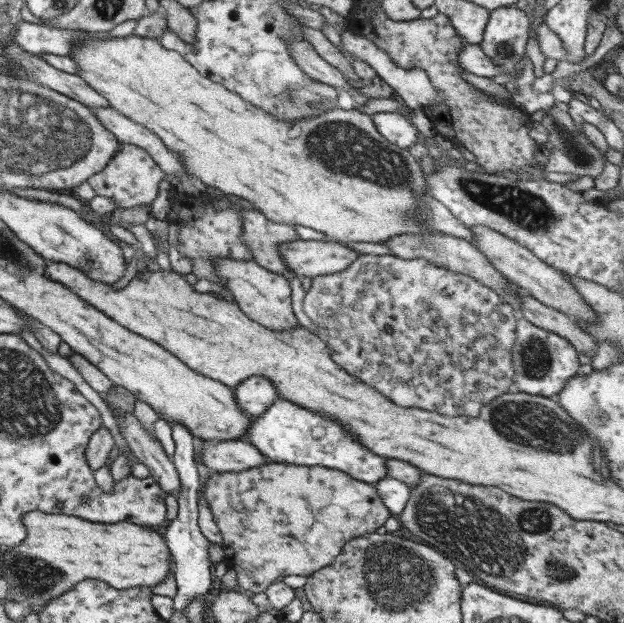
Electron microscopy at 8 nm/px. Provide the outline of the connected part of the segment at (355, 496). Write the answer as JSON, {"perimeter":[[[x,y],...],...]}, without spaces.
{"perimeter":[[[268,462],[264,465],[258,465],[258,467],[252,467],[252,469],[243,469],[243,471],[233,473],[210,473],[205,480],[202,494],[204,494],[204,500],[210,508],[212,519],[221,535],[221,547],[223,550],[222,562],[227,565],[227,569],[232,569],[236,574],[236,581],[238,587],[245,591],[250,591],[252,594],[262,593],[276,577],[284,577],[285,575],[302,575],[302,577],[308,577],[314,571],[322,569],[322,567],[328,565],[339,554],[339,550],[350,539],[358,537],[360,535],[369,534],[374,532],[377,527],[382,526],[384,521],[390,516],[388,508],[382,504],[380,496],[375,491],[375,487],[370,484],[366,484],[356,479],[352,479],[343,473],[333,469],[328,469],[322,466],[302,466],[302,465],[286,465],[284,463]]]}

